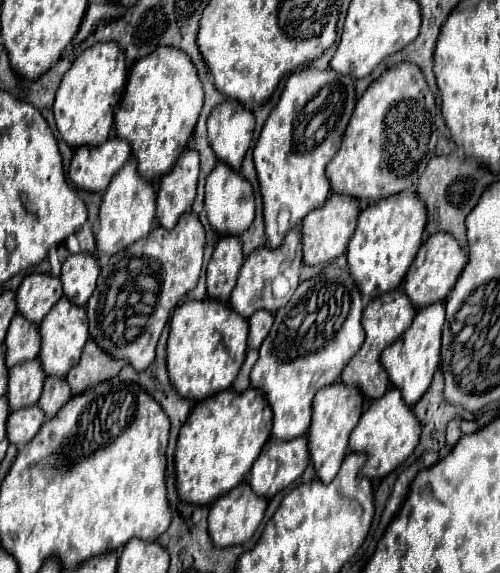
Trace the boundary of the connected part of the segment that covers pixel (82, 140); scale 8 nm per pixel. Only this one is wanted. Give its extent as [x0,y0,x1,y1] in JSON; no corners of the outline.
[53,41,127,147]

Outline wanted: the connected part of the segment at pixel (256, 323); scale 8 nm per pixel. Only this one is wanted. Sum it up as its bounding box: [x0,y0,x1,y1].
[247,309,273,349]

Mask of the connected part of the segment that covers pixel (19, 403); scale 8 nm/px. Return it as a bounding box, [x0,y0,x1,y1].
[7,361,45,409]

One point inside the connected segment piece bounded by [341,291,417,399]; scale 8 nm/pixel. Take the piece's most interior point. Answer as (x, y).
(386, 317)

